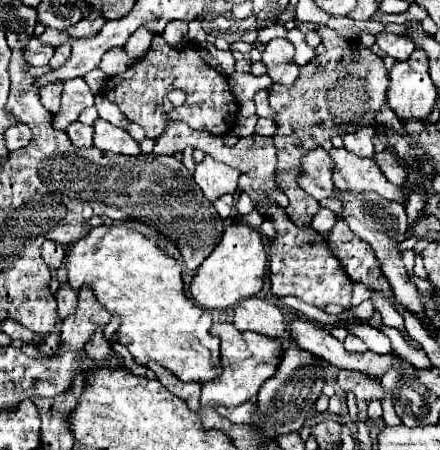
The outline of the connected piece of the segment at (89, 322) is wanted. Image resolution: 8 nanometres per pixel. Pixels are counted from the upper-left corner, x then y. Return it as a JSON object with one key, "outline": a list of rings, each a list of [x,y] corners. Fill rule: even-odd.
{"outline":[[[84,287],[78,297],[80,301],[78,301],[76,315],[68,317],[62,323],[62,335],[60,335],[62,345],[58,347],[58,353],[62,353],[62,349],[84,349],[88,339],[92,339],[92,335],[98,329],[110,323],[110,313],[106,313],[106,309],[98,305],[90,289]]]}

